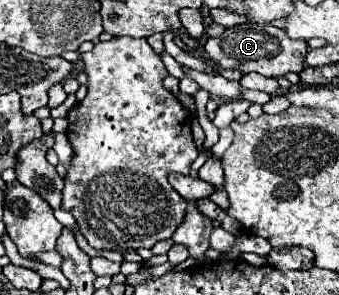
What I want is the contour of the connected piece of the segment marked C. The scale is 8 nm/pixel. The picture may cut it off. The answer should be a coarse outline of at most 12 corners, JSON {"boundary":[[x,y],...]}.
{"boundary":[[242,23],[210,37],[220,69],[300,73],[308,45],[274,25]]}

